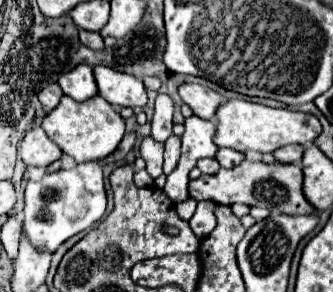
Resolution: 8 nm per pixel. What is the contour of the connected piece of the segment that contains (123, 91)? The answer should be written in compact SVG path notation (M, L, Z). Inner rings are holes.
M100 64L94 66L94 78L98 84L98 94L110 104L130 108L146 104L146 88L136 76Z

